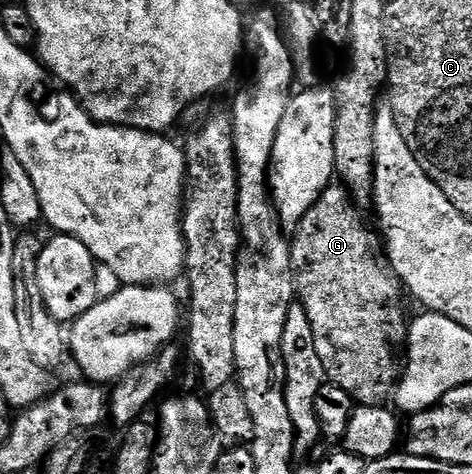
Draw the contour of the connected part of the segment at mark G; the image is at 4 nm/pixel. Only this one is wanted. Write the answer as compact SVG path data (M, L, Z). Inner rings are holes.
M330 185L321 193L294 232L291 243L291 261L301 269L297 275L297 299L308 312L314 313L311 320L317 353L321 353L327 369L327 379L336 387L345 389L356 404L378 406L383 395L390 396L397 383L397 367L391 359L387 359L387 351L379 347L383 339L406 340L409 323L403 320L403 311L395 307L399 303L401 284L391 262L381 250L381 239L367 228L363 215L359 211L351 192L342 185ZM377 310L383 315L374 315Z

